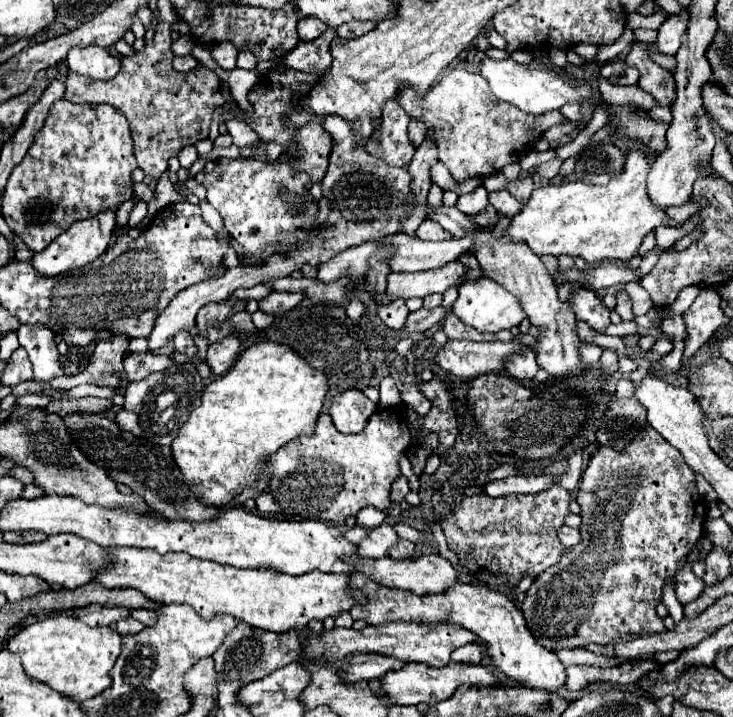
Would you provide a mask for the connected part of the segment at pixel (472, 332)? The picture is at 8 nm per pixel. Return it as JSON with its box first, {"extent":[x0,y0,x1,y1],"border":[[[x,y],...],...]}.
{"extent":[441,313,513,341],"border":[[[449,313],[443,319],[441,329],[445,331],[445,335],[449,339],[469,339],[469,341],[513,341],[513,333],[511,331],[499,331],[499,333],[481,333],[465,323],[461,323],[453,313]]]}

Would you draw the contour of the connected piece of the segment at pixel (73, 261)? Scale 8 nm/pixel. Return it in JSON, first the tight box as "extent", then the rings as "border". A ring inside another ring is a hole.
{"extent":[33,209,117,275],"border":[[[105,209],[105,211],[101,211],[99,215],[95,215],[91,219],[73,223],[53,243],[49,243],[49,247],[45,247],[45,251],[33,255],[33,267],[41,275],[59,275],[59,273],[65,273],[65,271],[73,269],[73,267],[83,267],[83,265],[95,261],[109,247],[109,241],[111,241],[111,235],[115,231],[115,225],[117,225],[115,209]]]}

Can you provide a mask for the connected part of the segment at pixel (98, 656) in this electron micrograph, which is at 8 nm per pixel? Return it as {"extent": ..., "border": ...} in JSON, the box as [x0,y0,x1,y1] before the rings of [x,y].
{"extent":[7,615,123,701],"border":[[[55,615],[55,617],[39,619],[33,625],[19,631],[15,637],[11,637],[9,645],[7,645],[9,651],[13,651],[21,657],[21,663],[23,663],[27,675],[47,683],[49,687],[61,691],[63,695],[77,697],[79,701],[101,695],[109,687],[109,683],[113,683],[109,671],[113,669],[113,665],[121,653],[121,647],[123,647],[121,635],[115,633],[111,627],[89,627],[87,623],[83,623],[81,619],[77,619],[73,615]]]}

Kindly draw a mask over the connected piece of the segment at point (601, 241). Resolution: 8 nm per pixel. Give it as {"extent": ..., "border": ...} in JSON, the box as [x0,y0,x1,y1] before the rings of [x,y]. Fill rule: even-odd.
{"extent":[507,149,683,263],"border":[[[629,149],[625,153],[623,171],[603,187],[585,185],[585,181],[539,187],[531,193],[523,211],[511,219],[507,235],[525,241],[535,255],[581,255],[591,263],[599,263],[601,259],[627,261],[637,253],[649,231],[659,225],[683,227],[683,223],[671,219],[665,209],[655,207],[649,199],[649,169],[649,157],[641,149]]]}

